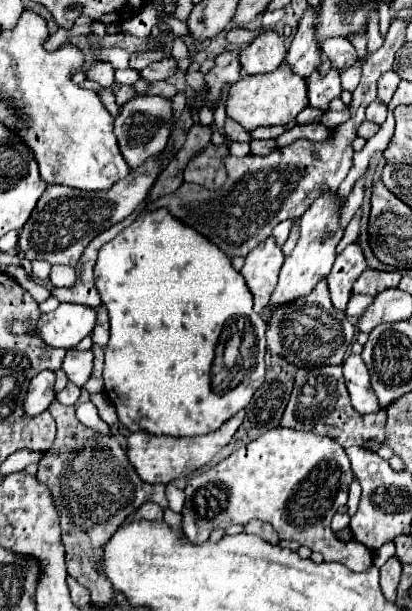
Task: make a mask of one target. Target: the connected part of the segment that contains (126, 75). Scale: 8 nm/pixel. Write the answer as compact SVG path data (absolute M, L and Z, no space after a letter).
M127 68L115 71L115 81L120 84L134 84L140 78L139 71L135 69Z

